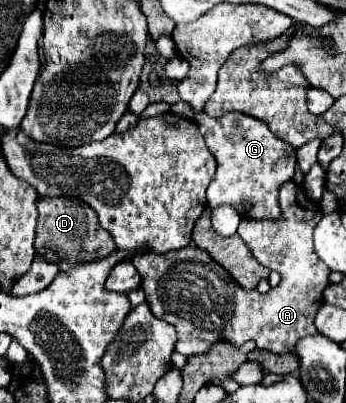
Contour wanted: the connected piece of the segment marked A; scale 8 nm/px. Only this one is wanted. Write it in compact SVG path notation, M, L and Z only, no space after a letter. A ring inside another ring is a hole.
M294 182L280 188L280 206L282 218L276 222L248 222L244 218L238 226L238 234L256 260L282 276L282 282L268 294L240 290L240 286L232 282L232 276L196 244L166 254L148 252L132 260L142 276L142 290L146 292L152 314L176 328L176 352L192 356L204 354L204 350L218 340L228 340L234 346L254 340L262 350L284 354L292 352L294 342L300 338L318 334L314 316L322 306L322 292L330 284L330 270L318 260L312 244L312 230L316 222L320 222L322 210L316 202L308 200L304 190Z

